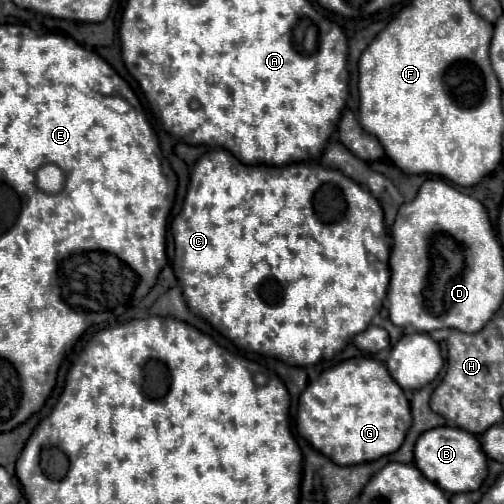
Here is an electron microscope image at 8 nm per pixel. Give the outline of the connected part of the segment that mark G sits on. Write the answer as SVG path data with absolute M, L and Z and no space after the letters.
M358 356L340 362L300 394L298 434L340 466L362 464L392 454L412 424L410 404L386 372L384 362Z

